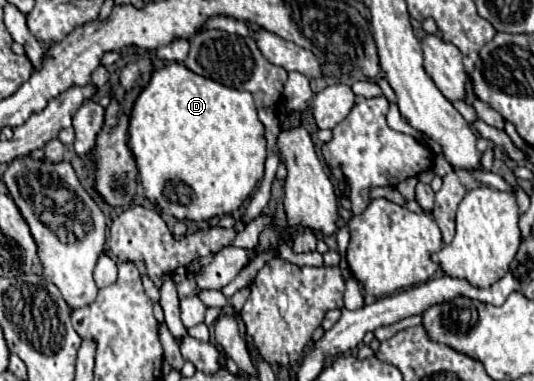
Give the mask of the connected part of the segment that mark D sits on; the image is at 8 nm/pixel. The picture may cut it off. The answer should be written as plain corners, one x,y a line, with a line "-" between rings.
171,63
161,69
157,69
151,75
149,85
143,89
143,93
137,97
131,123
129,123
129,147
133,151
137,169
139,169
139,179
141,185
145,187
145,197
159,207
163,213
173,215
179,221
209,221
213,217
223,217
223,215
233,215
235,211
241,209
245,199
255,191
259,181
263,179
263,169
265,169
265,159
267,159
267,143
265,143
265,127
257,117
257,107
253,103
253,97
249,91
239,91
233,87
225,87
213,79
205,79
193,71
189,71
183,63

